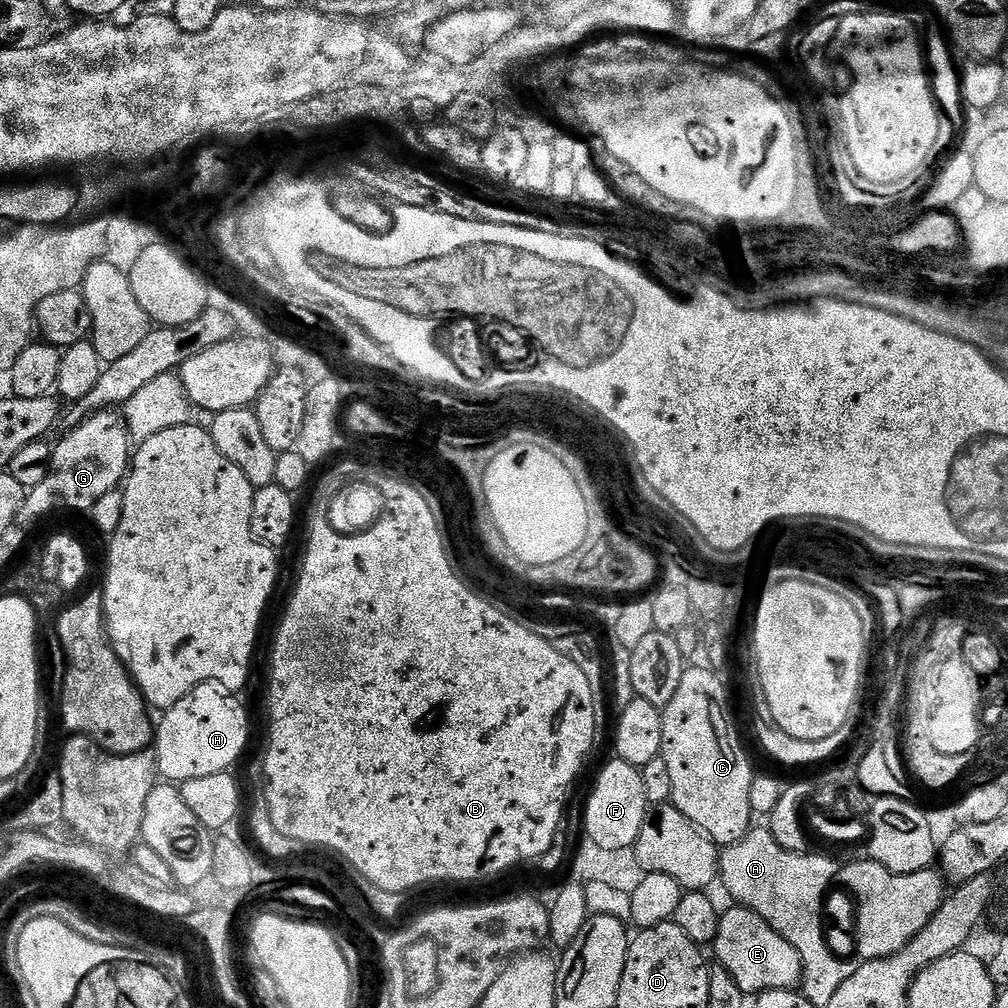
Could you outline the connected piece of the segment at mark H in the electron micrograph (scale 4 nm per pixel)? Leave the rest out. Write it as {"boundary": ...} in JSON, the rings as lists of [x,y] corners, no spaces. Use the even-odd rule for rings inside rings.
{"boundary":[[[200,684],[161,715],[164,717],[155,725],[154,751],[159,775],[165,781],[183,782],[235,769],[248,744],[248,712],[240,699],[237,693],[221,684]]]}

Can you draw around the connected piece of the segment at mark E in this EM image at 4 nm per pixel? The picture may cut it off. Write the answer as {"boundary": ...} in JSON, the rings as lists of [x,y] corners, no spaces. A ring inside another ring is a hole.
{"boundary":[[[732,906],[720,918],[714,941],[715,963],[721,964],[746,994],[769,992],[774,988],[795,989],[804,979],[798,950],[778,934],[753,908]]]}

